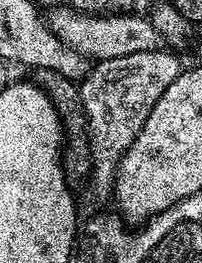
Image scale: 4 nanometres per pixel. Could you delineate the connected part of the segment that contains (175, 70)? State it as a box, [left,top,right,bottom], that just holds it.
[78,48,182,215]

